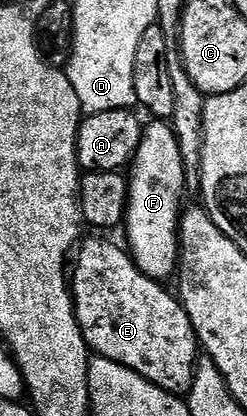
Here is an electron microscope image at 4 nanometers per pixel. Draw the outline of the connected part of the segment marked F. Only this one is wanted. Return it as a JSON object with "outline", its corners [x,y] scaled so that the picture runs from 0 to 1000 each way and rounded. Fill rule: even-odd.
{"outline":[[[619,291],[575,313],[555,346],[555,365],[538,373],[518,404],[514,438],[522,442],[522,478],[498,529],[498,558],[522,572],[518,601],[538,615],[538,630],[595,666],[640,675],[696,673],[717,647],[725,620],[725,529],[741,505],[733,466],[753,466],[749,399],[725,358],[725,339],[709,329],[696,303],[668,291]]]}

